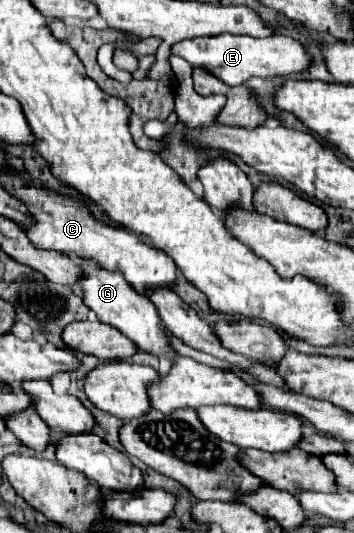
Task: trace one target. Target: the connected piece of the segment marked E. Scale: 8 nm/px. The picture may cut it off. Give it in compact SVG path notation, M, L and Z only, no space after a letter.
M274 34L268 38L252 38L252 36L210 36L210 38L190 38L176 42L172 46L172 54L188 60L192 66L202 66L210 70L216 78L220 78L228 86L240 86L252 76L274 78L274 76L290 76L300 74L310 68L312 56L304 50L304 46L282 34Z

